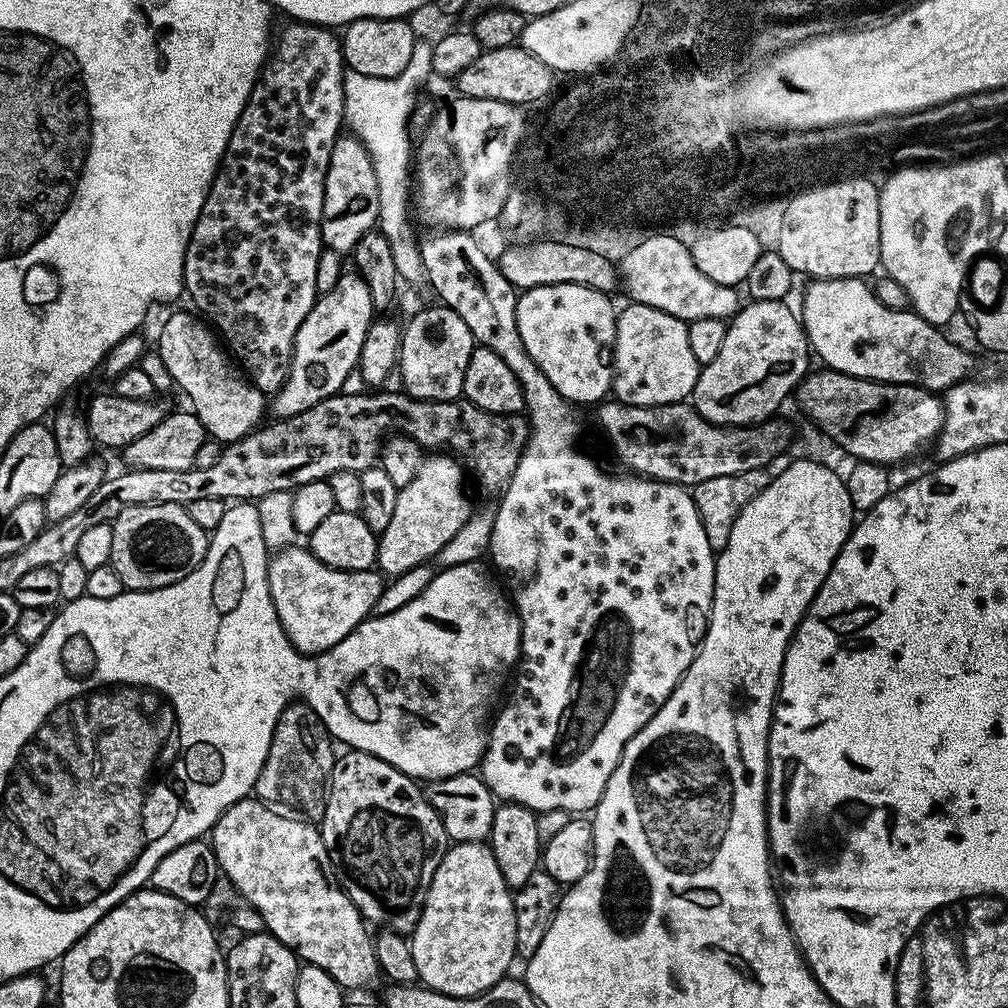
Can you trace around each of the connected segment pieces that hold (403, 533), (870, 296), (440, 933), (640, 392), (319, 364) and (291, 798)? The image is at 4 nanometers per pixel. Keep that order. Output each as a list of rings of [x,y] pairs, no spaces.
[[[432,454],[422,462],[410,486],[397,491],[394,518],[390,518],[386,530],[379,533],[376,545],[376,562],[379,571],[385,577],[400,576],[414,566],[429,563],[438,554],[438,550],[442,550],[442,546],[446,546],[446,542],[450,542],[450,538],[454,538],[454,534],[462,530],[462,526],[468,521],[470,515],[468,492],[464,489],[464,476],[466,480],[465,469],[459,460],[448,454]]]
[[[834,278],[812,280],[804,292],[802,323],[813,353],[820,355],[825,369],[857,376],[863,380],[881,380],[887,384],[916,384],[930,392],[943,393],[973,375],[972,356],[964,348],[951,344],[935,324],[926,322],[914,310],[890,310],[878,302],[873,285],[867,279]]]
[[[453,843],[445,851],[442,862],[438,862],[438,870],[434,870],[422,914],[415,930],[410,933],[419,983],[447,996],[467,998],[482,994],[493,988],[499,980],[505,979],[510,960],[517,956],[513,895],[513,889],[508,887],[506,878],[502,878],[502,870],[498,870],[498,862],[494,862],[494,854],[487,843]]]
[[[628,302],[625,305],[624,309],[619,309],[616,317],[616,349],[612,351],[612,392],[615,399],[622,404],[647,408],[655,404],[679,404],[687,401],[691,397],[702,367],[690,351],[688,324],[662,310],[654,310],[654,306],[635,302]]]
[[[356,272],[343,273],[334,288],[328,293],[321,295],[311,308],[305,322],[299,327],[298,334],[295,335],[295,346],[292,351],[291,366],[288,376],[283,386],[273,395],[270,410],[274,412],[277,419],[290,419],[306,410],[312,409],[318,402],[328,397],[337,395],[348,376],[353,374],[359,365],[361,350],[367,336],[367,332],[376,314],[373,306],[373,298],[370,294],[369,286],[364,278]]]
[[[288,702],[283,705],[282,714],[278,718],[278,722],[274,726],[274,734],[270,738],[270,750],[266,754],[266,762],[262,766],[262,770],[256,779],[256,787],[254,789],[254,796],[257,800],[264,801],[269,806],[275,806],[277,809],[283,810],[285,813],[291,814],[293,817],[299,817],[302,820],[319,822],[324,818],[324,802],[328,794],[328,782],[332,778],[332,768],[338,759],[338,752],[335,752],[334,741],[328,735],[326,726],[320,721],[320,716],[314,714],[314,710],[310,710],[310,706],[303,702]]]

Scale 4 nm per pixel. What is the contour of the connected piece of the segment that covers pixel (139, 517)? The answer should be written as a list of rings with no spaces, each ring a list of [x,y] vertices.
[[[151,504],[150,506],[142,506],[141,508],[127,508],[122,510],[116,519],[111,523],[114,530],[114,550],[112,551],[112,559],[110,561],[112,569],[118,574],[118,578],[122,578],[125,589],[133,592],[149,592],[155,588],[162,586],[170,586],[174,582],[178,582],[182,578],[186,578],[186,574],[190,574],[200,565],[202,558],[208,549],[208,542],[210,539],[209,533],[202,530],[202,526],[198,526],[198,522],[194,522],[194,518],[190,518],[187,507],[183,504]]]

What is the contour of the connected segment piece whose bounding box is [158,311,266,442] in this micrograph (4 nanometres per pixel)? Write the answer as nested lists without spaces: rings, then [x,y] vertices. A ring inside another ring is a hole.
[[[176,312],[165,322],[158,345],[162,362],[166,362],[166,370],[170,370],[173,385],[192,399],[195,415],[211,439],[221,442],[241,440],[265,419],[265,393],[258,391],[233,363],[213,329],[199,315],[188,312]]]

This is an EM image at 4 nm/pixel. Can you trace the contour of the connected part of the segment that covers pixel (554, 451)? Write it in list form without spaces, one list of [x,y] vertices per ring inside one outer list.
[[[442,230],[439,232],[432,232],[432,235],[419,241],[420,253],[422,254],[422,262],[424,263],[424,275],[427,283],[432,283],[432,288],[441,296],[443,303],[449,308],[453,308],[455,312],[462,318],[462,322],[466,322],[466,326],[472,332],[472,339],[477,345],[488,348],[494,354],[498,354],[498,358],[502,358],[502,362],[506,362],[506,366],[510,366],[510,370],[514,374],[514,378],[520,383],[522,390],[522,398],[524,399],[524,412],[529,426],[528,442],[524,446],[524,452],[520,456],[518,466],[514,470],[511,480],[508,482],[508,487],[504,489],[502,495],[499,497],[498,503],[500,505],[494,508],[494,515],[492,518],[492,533],[490,534],[490,542],[488,543],[487,555],[492,556],[492,564],[498,571],[504,572],[504,580],[508,583],[507,591],[510,593],[510,599],[515,607],[516,615],[520,618],[520,659],[514,669],[514,679],[511,681],[512,693],[508,696],[508,701],[500,708],[500,713],[495,713],[494,719],[491,721],[488,730],[488,744],[484,748],[484,756],[480,759],[480,766],[478,769],[479,775],[484,781],[484,785],[492,791],[493,796],[497,801],[507,802],[509,804],[521,804],[526,806],[531,812],[537,814],[545,812],[546,810],[566,810],[573,814],[588,814],[596,807],[596,803],[602,798],[602,794],[606,790],[606,782],[610,782],[610,774],[614,774],[614,770],[618,766],[620,756],[624,752],[625,746],[630,742],[630,738],[634,738],[634,734],[638,734],[638,730],[642,730],[642,726],[646,726],[646,722],[650,722],[650,718],[654,718],[654,714],[658,714],[658,710],[670,698],[670,694],[678,686],[678,682],[686,674],[686,670],[694,662],[697,652],[700,651],[700,643],[704,640],[704,633],[708,630],[708,617],[712,615],[712,595],[714,594],[714,582],[716,581],[716,556],[712,551],[710,542],[706,542],[706,530],[702,530],[702,522],[698,518],[698,510],[692,501],[692,493],[683,484],[671,484],[670,482],[662,482],[661,480],[649,480],[647,476],[637,476],[635,474],[623,474],[624,476],[615,476],[612,472],[603,472],[600,469],[600,464],[592,456],[587,456],[586,453],[580,449],[580,424],[576,421],[577,409],[573,407],[569,401],[565,400],[562,394],[558,394],[558,390],[550,382],[550,378],[546,378],[546,374],[542,374],[542,370],[534,362],[534,358],[530,358],[530,354],[522,346],[522,334],[518,334],[518,318],[516,317],[516,298],[518,295],[517,289],[513,288],[510,282],[506,282],[506,278],[500,272],[499,267],[487,256],[486,253],[480,249],[480,244],[475,240],[471,231],[455,231]]]

